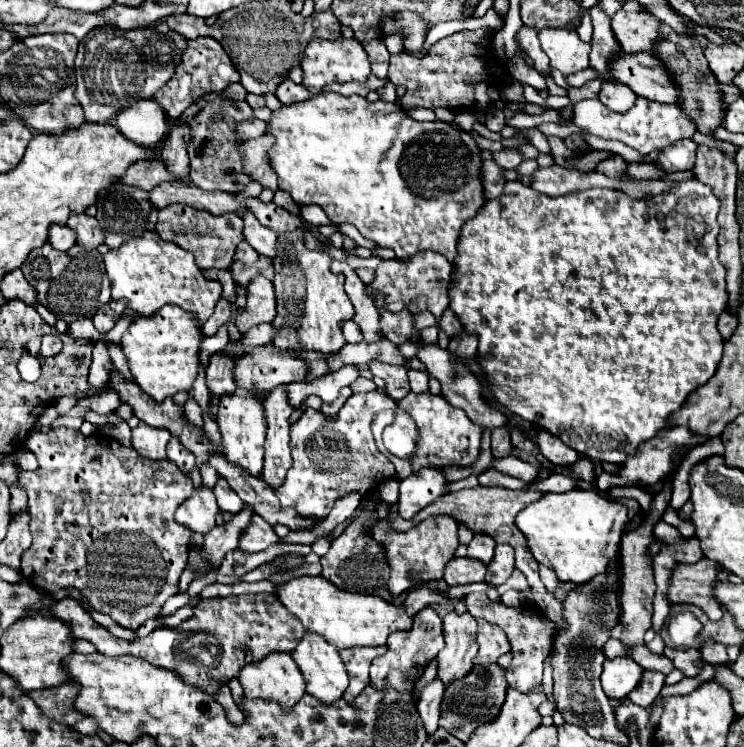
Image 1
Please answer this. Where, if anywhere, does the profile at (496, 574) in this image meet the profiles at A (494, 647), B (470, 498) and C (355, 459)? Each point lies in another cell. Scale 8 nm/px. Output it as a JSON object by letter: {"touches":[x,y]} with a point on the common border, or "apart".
{"A":"apart","B":{"touches":[513,550]},"C":"apart"}

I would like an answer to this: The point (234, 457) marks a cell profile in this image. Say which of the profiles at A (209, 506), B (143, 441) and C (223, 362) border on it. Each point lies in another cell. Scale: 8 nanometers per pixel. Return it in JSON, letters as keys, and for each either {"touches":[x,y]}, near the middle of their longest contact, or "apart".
{"A":"apart","B":"apart","C":{"touches":[228,394]}}

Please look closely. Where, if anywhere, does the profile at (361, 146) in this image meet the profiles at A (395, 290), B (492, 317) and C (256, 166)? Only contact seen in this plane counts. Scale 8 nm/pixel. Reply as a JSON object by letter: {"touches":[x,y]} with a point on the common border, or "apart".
{"A":{"touches":[426,250]},"B":{"touches":[461,229]},"C":{"touches":[269,162]}}

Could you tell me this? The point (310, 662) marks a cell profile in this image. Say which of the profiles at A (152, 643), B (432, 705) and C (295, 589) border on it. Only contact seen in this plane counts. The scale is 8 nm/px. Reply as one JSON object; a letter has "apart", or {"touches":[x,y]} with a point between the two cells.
{"A":{"touches":[299,642]},"B":"apart","C":{"touches":[323,639]}}

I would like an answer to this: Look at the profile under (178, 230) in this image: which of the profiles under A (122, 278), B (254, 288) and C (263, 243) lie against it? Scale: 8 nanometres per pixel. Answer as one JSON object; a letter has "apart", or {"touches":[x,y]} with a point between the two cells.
{"A":{"touches":[181,248]},"B":"apart","C":{"touches":[243,226]}}

